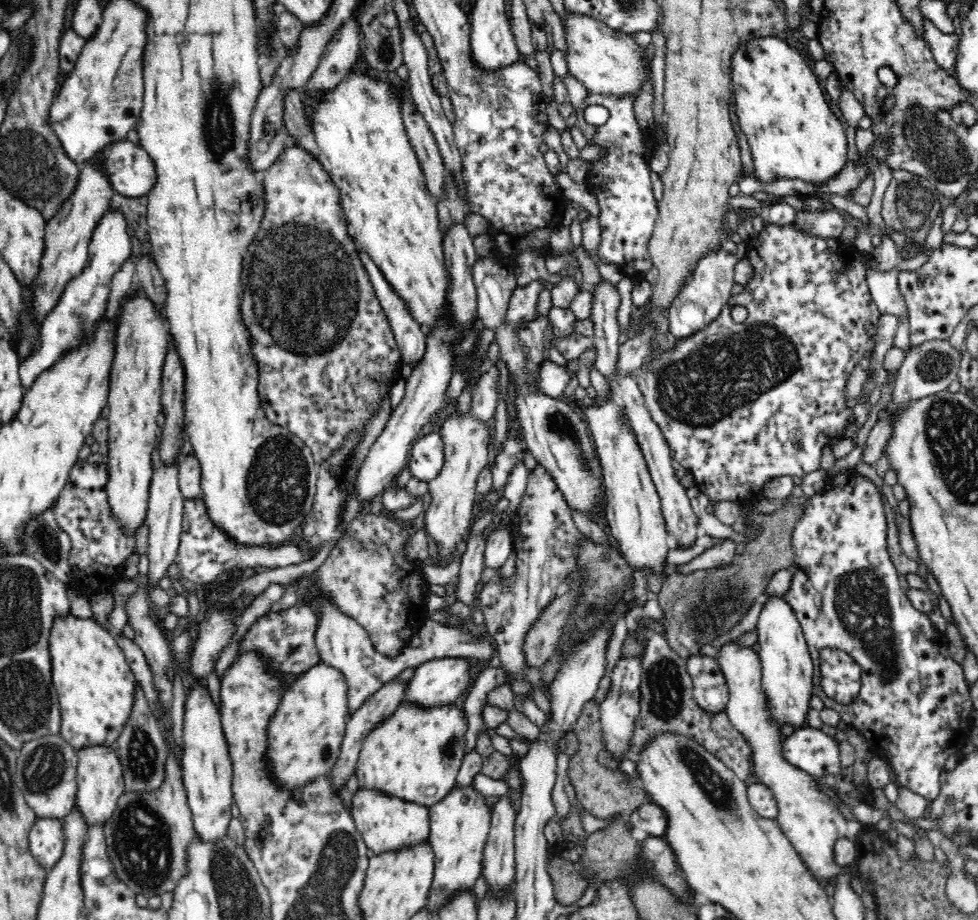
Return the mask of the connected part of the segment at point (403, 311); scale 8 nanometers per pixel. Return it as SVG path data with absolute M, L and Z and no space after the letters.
M359 251L359 255L368 271L376 296L385 310L401 352L402 362L410 366L411 369L415 369L425 357L426 333L414 321L410 310L400 299L400 295L392 289L392 285L386 281L386 277L378 270L376 263L370 259L368 253Z

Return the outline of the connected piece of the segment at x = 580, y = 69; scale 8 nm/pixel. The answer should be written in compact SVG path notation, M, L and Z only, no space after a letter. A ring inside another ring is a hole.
M564 8L564 12L558 15L561 20L564 39L566 40L566 53L564 55L568 65L568 74L578 80L589 91L606 97L612 96L612 94L615 94L616 97L624 96L624 94L638 96L640 86L644 82L644 74L646 74L644 50L640 50L638 44L630 36L624 35L619 30L613 30L604 22L594 19L593 16L570 12L567 8Z

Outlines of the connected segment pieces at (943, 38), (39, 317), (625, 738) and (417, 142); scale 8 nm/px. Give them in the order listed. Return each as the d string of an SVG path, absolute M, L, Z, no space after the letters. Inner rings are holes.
M924 19L925 40L931 49L934 59L940 68L951 72L957 62L957 48L961 36L955 32L946 34L932 24L932 21Z
M99 151L93 158L83 162L77 188L63 204L59 205L56 214L47 220L40 272L35 278L36 288L34 288L34 306L32 306L34 322L43 322L49 316L62 296L64 286L84 270L94 229L103 214L110 210L111 198L116 194L113 189L108 175L104 172L103 151Z
M620 660L618 665L613 669L611 674L612 686L610 692L599 705L600 722L603 730L603 741L605 742L605 750L612 752L614 758L625 758L629 751L630 736L634 730L634 718L638 716L641 706L639 703L639 686L641 683L639 660Z
M408 102L403 105L403 120L404 130L419 160L429 193L440 196L446 171L435 136L416 106Z

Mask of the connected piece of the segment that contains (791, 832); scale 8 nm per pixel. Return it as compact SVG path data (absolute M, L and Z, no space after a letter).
M728 644L722 646L718 654L718 663L729 688L729 701L724 711L733 726L747 740L751 750L754 750L754 754L750 754L751 762L754 762L754 774L768 786L777 800L779 811L775 820L815 878L830 880L834 876L839 876L842 866L836 864L832 855L836 840L842 837L858 839L860 823L846 820L840 810L830 802L830 798L816 788L808 773L784 759L782 738L778 738L780 723L771 720L771 716L768 715L767 696L763 684L760 683L759 654L754 650Z

